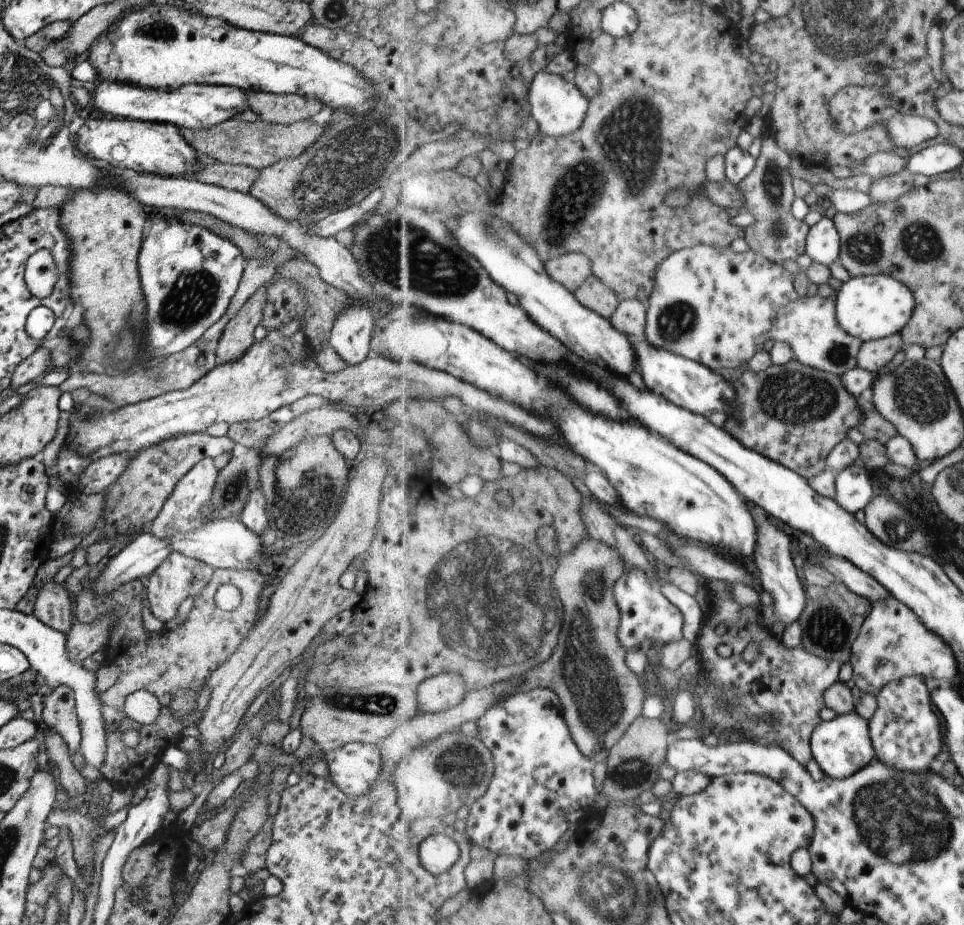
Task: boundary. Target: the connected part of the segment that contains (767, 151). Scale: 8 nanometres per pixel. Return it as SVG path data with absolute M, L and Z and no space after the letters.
M766 138L761 141L758 164L754 172L746 177L739 187L745 196L746 209L748 209L757 221L744 228L745 241L754 252L759 252L776 263L786 260L798 260L807 252L807 238L811 226L804 220L799 220L792 214L792 204L796 202L794 192L794 176L790 175L788 168L795 156L784 150L775 138Z

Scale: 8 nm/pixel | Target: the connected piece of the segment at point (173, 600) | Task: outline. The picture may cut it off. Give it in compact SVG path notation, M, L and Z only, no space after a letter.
M172 551L167 559L148 577L146 596L152 614L165 623L172 620L176 616L180 604L188 596L195 597L206 588L214 571L215 569L201 560L183 555L178 551Z

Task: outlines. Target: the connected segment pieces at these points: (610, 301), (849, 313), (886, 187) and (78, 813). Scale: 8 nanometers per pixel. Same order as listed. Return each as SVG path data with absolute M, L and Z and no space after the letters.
M596 276L589 278L584 286L575 292L575 295L584 306L609 319L615 316L615 312L623 302L608 282Z
M889 274L853 277L844 283L837 295L839 324L865 342L883 339L907 328L914 318L918 302L915 291Z
M908 168L897 175L875 181L871 195L876 202L894 202L900 200L904 194L908 194L917 186L930 184L932 180L940 180L940 176L926 178L926 175L921 176Z
M140 785L133 791L131 805L119 810L115 814L109 814L102 820L88 815L84 808L79 808L78 804L72 805L69 810L53 810L46 818L46 826L42 834L42 842L46 839L45 832L53 825L59 828L66 827L71 832L73 841L73 857L77 868L88 877L93 872L94 863L94 842L97 835L113 828L117 829L127 818L129 808L139 804L147 795L147 789Z

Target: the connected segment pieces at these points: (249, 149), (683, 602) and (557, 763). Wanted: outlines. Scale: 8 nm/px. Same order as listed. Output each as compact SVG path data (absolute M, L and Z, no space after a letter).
M232 117L219 125L200 130L179 126L178 131L195 149L197 154L207 154L221 163L240 164L262 170L282 159L294 158L313 145L327 129L327 124L316 124L313 120L296 121L289 125L266 121L248 122Z
M666 583L662 588L662 592L685 614L687 620L686 630L688 640L695 642L699 637L703 620L706 618L705 610L695 596L690 596L673 583Z
M537 688L529 691L520 691L509 696L506 700L498 703L492 707L492 710L488 711L478 722L479 737L492 749L495 754L495 777L491 782L488 792L474 805L471 806L471 812L467 821L467 833L471 836L474 843L487 848L490 852L493 852L496 856L517 856L524 857L529 861L534 858L538 858L542 852L554 848L562 838L564 834L574 826L579 825L582 818L588 816L588 812L598 805L599 793L598 786L596 786L596 776L594 776L594 768L596 768L596 762L587 757L579 747L579 743L575 741L574 735L571 733L571 728L565 719L564 705L559 694L552 689Z

